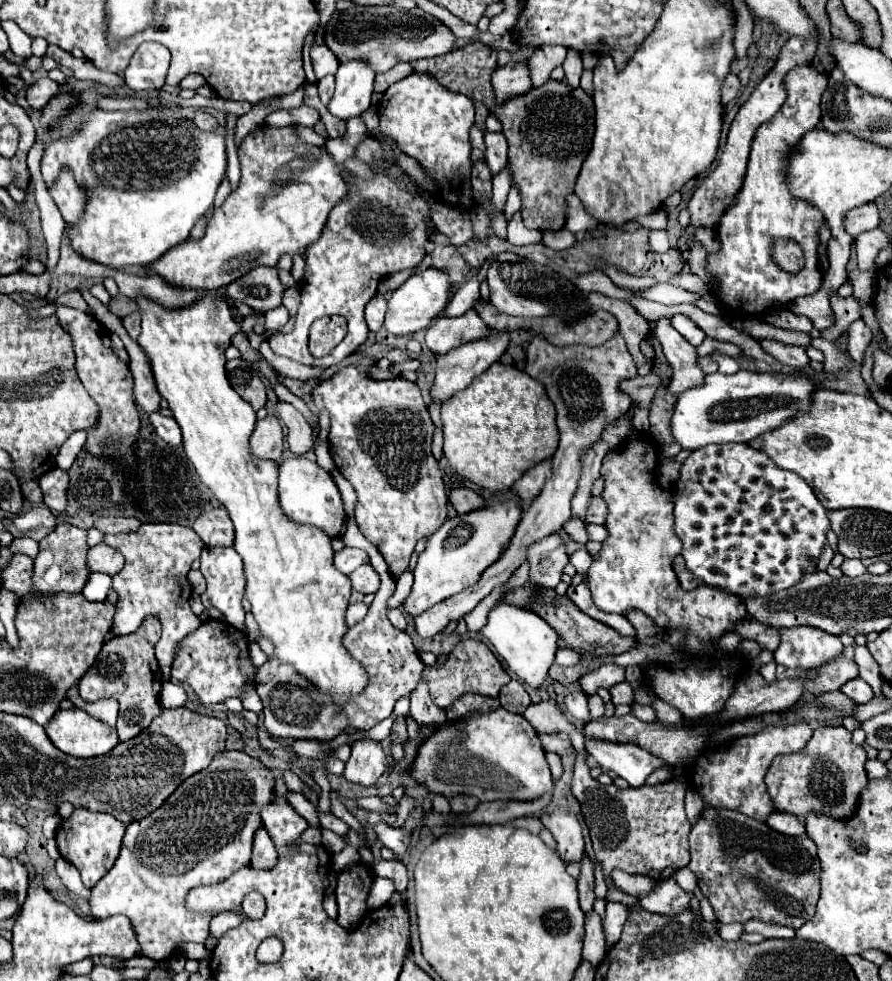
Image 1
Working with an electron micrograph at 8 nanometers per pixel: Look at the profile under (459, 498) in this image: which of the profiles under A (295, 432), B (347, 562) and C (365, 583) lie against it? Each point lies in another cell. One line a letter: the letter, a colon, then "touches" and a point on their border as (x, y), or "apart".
A: apart
B: apart
C: apart

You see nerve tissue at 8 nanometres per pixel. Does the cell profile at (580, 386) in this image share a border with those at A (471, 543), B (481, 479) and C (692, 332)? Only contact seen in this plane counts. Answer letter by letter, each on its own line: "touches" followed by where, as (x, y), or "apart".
A: touches (481, 573)
B: touches (551, 402)
C: apart

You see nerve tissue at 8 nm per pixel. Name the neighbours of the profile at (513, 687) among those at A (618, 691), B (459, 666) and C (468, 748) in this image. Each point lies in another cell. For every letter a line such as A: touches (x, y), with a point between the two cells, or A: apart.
A: apart
B: touches (502, 688)
C: touches (510, 710)

